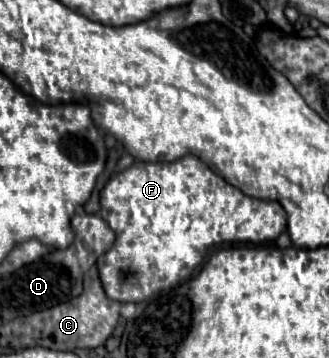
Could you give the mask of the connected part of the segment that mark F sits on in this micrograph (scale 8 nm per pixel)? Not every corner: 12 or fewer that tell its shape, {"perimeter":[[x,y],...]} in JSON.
{"perimeter":[[195,155],[133,163],[101,191],[107,297],[147,301],[211,245],[267,243],[277,201]]}

